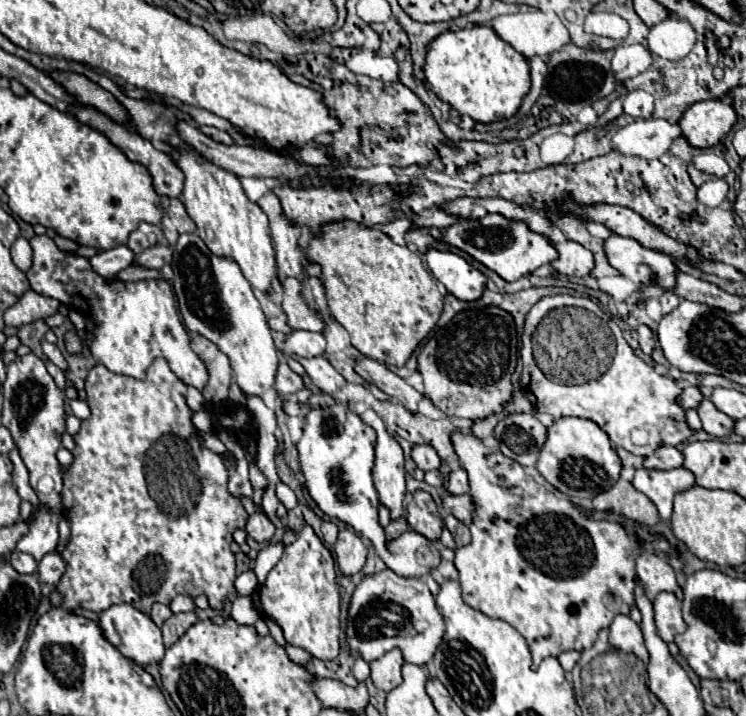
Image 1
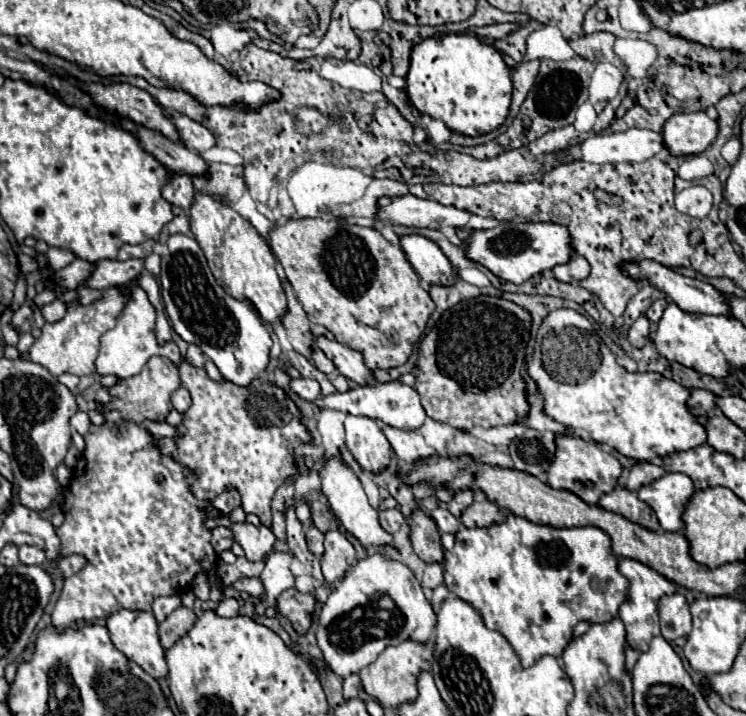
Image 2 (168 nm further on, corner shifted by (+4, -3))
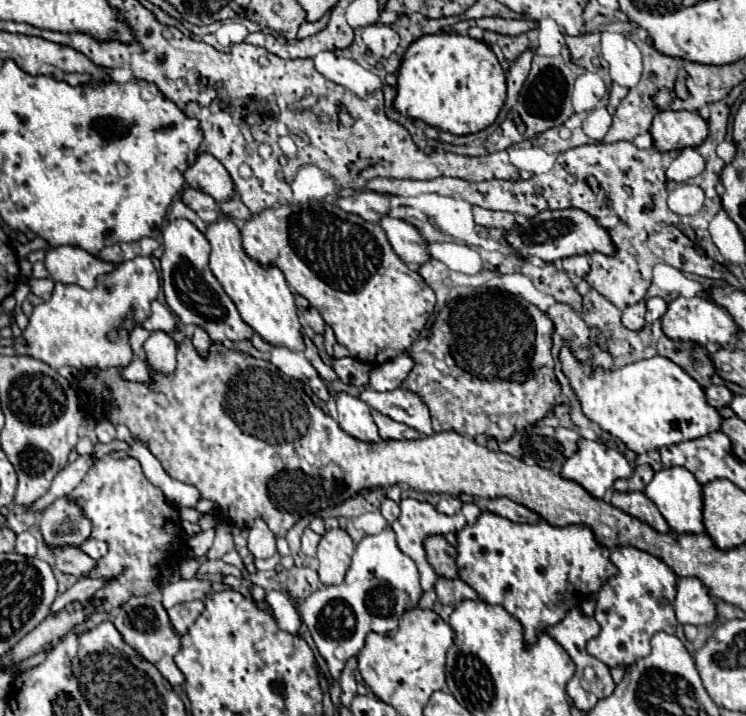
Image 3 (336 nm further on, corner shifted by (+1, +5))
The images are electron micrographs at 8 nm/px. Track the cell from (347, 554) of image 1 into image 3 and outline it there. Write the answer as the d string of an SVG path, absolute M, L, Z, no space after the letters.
M341 528L329 530L321 542L319 542L319 550L317 550L317 560L319 560L319 580L325 586L331 584L339 584L345 578L345 572L351 564L351 556L353 556L355 544L349 538L349 534Z

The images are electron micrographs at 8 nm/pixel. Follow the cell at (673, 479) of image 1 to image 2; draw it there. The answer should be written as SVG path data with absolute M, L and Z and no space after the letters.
M664 474L648 486L642 486L636 494L656 512L666 532L682 532L682 510L694 494L694 484L686 474Z

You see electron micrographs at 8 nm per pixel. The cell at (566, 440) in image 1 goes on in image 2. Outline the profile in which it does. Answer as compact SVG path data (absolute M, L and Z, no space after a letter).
M564 434L556 438L556 454L546 470L546 476L552 488L568 490L578 498L582 498L586 504L598 504L598 498L602 494L614 490L620 472L622 472L620 462L612 454L604 452L596 442Z

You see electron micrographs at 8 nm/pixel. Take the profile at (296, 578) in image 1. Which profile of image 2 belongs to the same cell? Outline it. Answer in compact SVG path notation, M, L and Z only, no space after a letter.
M296 588L284 590L278 598L276 598L276 608L282 616L288 618L288 622L292 624L292 628L298 634L306 634L312 626L312 616L316 610L316 594L314 592L300 592Z

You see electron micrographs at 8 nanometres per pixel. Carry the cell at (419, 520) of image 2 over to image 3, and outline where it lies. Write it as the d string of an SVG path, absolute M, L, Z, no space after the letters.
M429 536L425 540L425 550L429 564L435 568L435 572L443 578L457 578L457 550L443 538L443 536Z

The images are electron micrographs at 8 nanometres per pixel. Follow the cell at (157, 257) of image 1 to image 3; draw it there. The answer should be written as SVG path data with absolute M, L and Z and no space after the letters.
M73 246L49 248L43 264L53 282L79 284L87 290L95 286L99 274L107 274L115 268L115 264L103 262L97 256L91 256L89 252Z

